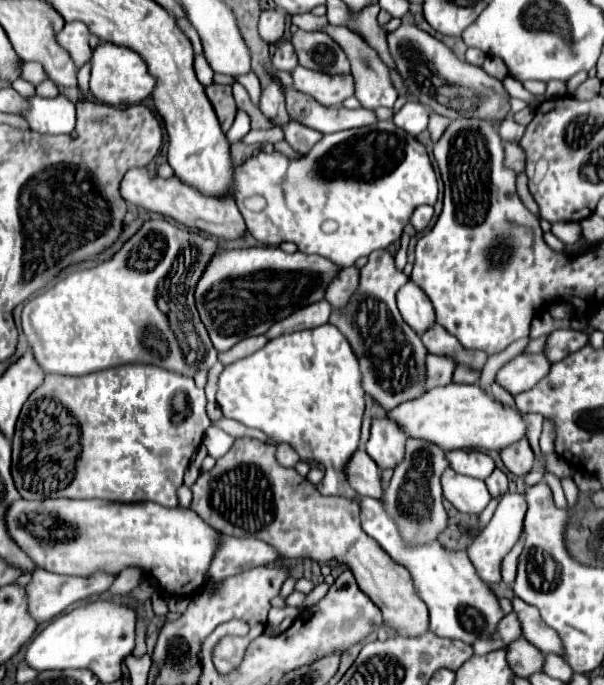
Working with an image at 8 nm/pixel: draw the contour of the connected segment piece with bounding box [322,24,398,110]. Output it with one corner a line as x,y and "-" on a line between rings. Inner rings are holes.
326,24
326,26
322,28
322,32
326,32
332,40
336,40
336,42
342,46
342,50
346,52
346,56
348,56
348,60
350,60
350,64
352,64
352,76
354,76
354,84
356,84
354,96
360,100
360,104
362,104
364,108
368,108
368,110
376,110
376,108
380,108
380,106
392,108
394,102
396,102
396,98
398,98
398,94
396,94
394,86
390,84
388,68
386,68
384,62
378,58
376,50
370,48
368,42
366,42
362,36
354,34
352,30
348,30
348,28
344,28
344,26

